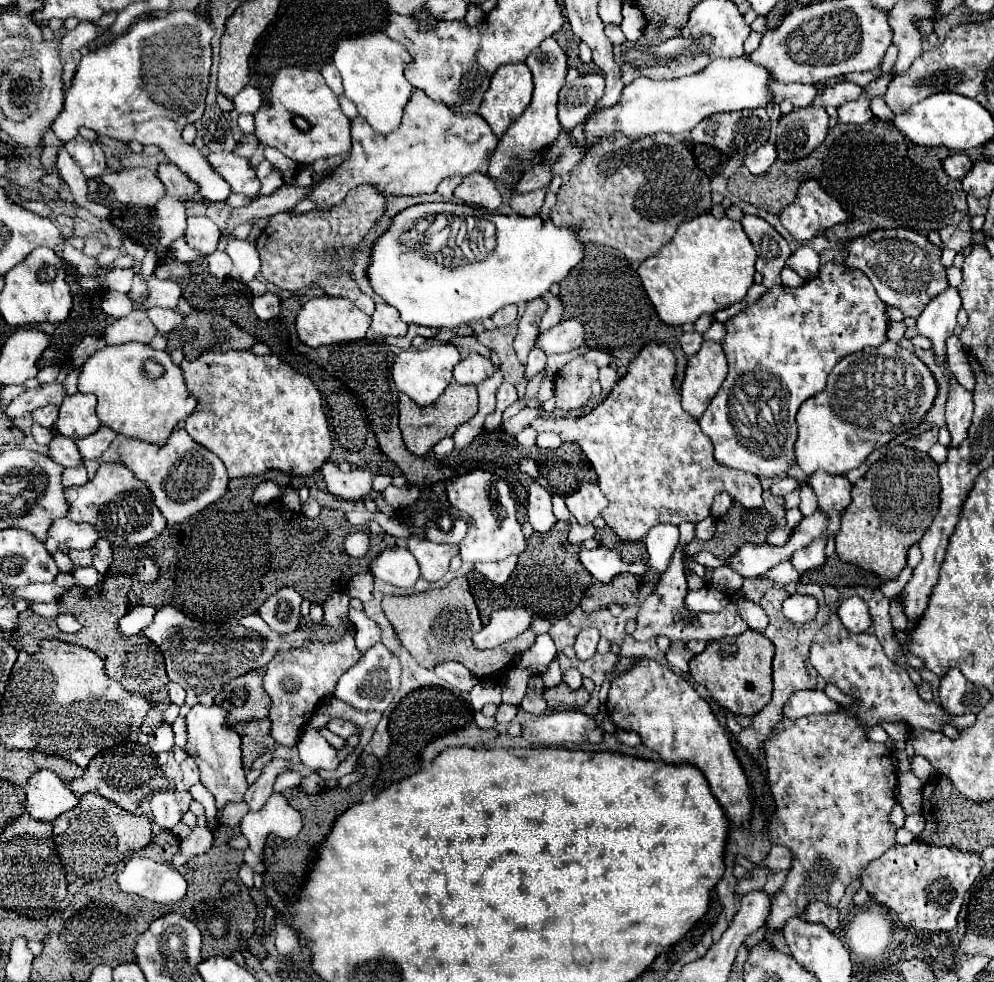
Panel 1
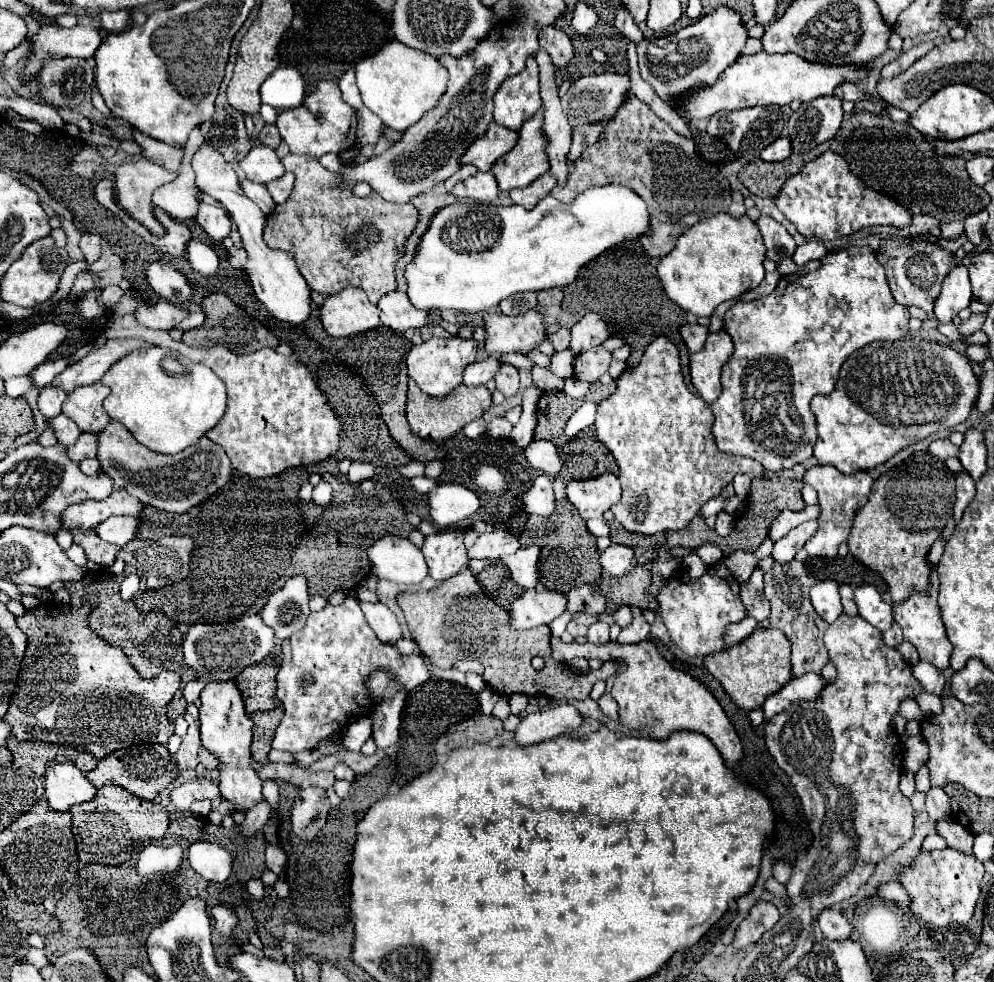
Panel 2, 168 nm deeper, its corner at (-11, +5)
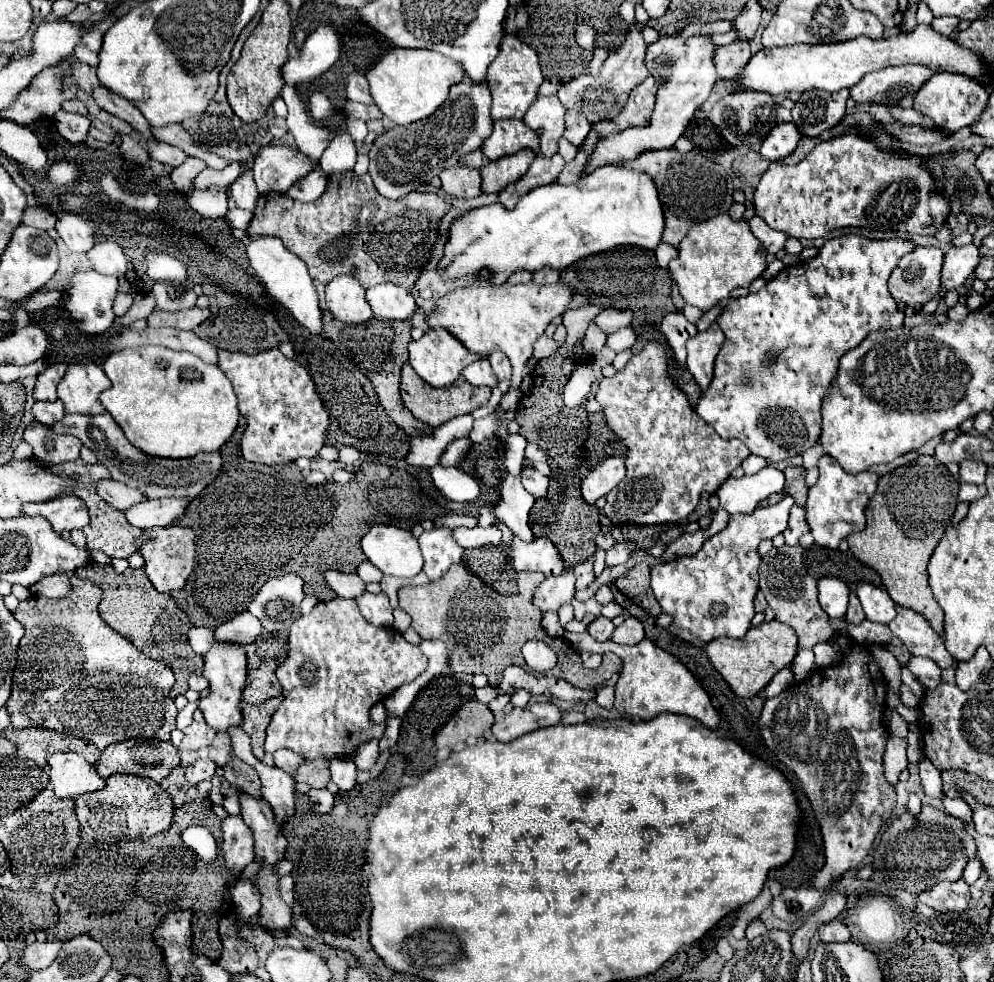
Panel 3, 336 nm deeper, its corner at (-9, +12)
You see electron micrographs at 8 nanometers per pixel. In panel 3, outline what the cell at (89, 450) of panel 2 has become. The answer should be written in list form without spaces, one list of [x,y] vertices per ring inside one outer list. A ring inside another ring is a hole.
[[[33,421],[27,425],[23,439],[33,447],[33,455],[47,463],[65,463],[79,457],[81,441],[73,435],[57,435],[45,423]]]

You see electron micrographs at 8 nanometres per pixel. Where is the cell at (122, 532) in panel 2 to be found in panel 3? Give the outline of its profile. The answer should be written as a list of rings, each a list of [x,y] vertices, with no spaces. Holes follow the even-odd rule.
[[[187,497],[179,499],[153,499],[143,501],[141,505],[133,505],[133,509],[125,511],[129,523],[141,529],[147,527],[169,527],[177,517],[181,517],[189,507]]]

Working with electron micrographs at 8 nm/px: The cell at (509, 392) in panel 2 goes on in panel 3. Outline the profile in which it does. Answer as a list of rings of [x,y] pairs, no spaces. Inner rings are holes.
[[[491,353],[487,359],[491,363],[493,373],[499,379],[511,379],[511,363],[509,363],[509,359],[503,353]]]

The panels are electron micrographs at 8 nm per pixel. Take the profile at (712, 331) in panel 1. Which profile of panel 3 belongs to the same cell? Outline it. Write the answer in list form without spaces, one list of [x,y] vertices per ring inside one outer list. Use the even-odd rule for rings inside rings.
[[[715,307],[715,309],[707,311],[707,313],[703,313],[703,317],[697,321],[697,329],[699,329],[699,331],[705,331],[711,323],[717,321],[719,315],[721,315],[721,307]]]

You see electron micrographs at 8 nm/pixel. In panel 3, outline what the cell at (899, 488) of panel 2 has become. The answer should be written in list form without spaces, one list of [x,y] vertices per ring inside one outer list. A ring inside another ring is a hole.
[[[913,455],[905,461],[903,467],[879,477],[879,487],[867,507],[867,527],[859,533],[851,533],[847,541],[851,553],[881,575],[891,599],[923,615],[941,637],[943,609],[929,589],[927,563],[945,529],[951,525],[959,501],[959,483],[947,467],[931,455]]]

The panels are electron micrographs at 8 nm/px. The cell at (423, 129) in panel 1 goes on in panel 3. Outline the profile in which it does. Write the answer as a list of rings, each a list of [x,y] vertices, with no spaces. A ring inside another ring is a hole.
[[[495,121],[491,137],[483,143],[481,149],[491,161],[513,155],[521,149],[529,149],[539,155],[539,137],[523,121]]]

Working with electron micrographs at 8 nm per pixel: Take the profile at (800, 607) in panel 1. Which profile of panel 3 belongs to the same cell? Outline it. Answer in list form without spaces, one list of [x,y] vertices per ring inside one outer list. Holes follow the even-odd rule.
[[[825,577],[819,581],[819,603],[831,619],[845,617],[849,593],[849,585],[837,577]]]

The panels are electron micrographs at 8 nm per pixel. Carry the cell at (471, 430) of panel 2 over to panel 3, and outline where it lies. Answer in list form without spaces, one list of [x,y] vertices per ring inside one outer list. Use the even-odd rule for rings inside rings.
[[[459,415],[441,427],[437,427],[431,435],[419,435],[411,439],[411,449],[407,455],[407,463],[415,467],[435,467],[441,461],[447,445],[469,435],[473,425],[471,415]]]

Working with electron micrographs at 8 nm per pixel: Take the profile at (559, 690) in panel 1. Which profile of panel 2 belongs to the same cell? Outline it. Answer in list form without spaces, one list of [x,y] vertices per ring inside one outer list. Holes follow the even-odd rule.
[[[453,580],[443,582],[439,588],[429,592],[407,592],[401,596],[401,610],[405,614],[407,626],[411,630],[413,640],[421,648],[421,652],[439,668],[453,668],[459,660],[477,660],[485,666],[483,678],[491,684],[491,688],[501,696],[511,694],[527,694],[527,696],[547,696],[551,700],[585,700],[593,684],[599,680],[607,680],[617,672],[615,662],[605,662],[599,670],[589,670],[587,674],[569,674],[565,664],[551,660],[549,626],[539,626],[527,632],[511,632],[507,628],[507,612],[497,606],[479,586],[481,592],[465,592],[463,588],[453,592]],[[541,656],[545,660],[545,670],[537,672],[531,666],[531,658]]]

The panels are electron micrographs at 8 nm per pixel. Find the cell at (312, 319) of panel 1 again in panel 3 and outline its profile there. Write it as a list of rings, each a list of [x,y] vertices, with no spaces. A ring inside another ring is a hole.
[[[337,275],[325,287],[325,301],[335,319],[347,325],[359,325],[374,317],[365,301],[365,289],[351,275]]]

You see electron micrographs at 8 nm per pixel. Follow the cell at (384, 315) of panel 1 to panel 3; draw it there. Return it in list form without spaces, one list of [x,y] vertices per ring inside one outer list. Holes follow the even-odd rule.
[[[379,283],[367,289],[367,303],[375,317],[379,313],[389,313],[391,319],[409,319],[415,313],[415,299],[411,293],[393,283]]]

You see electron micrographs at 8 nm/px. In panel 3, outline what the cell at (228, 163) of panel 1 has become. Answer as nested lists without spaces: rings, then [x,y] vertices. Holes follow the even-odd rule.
[[[267,145],[257,151],[251,169],[255,173],[259,193],[285,193],[293,183],[307,177],[317,167],[319,161],[303,155],[297,149],[283,145]]]

